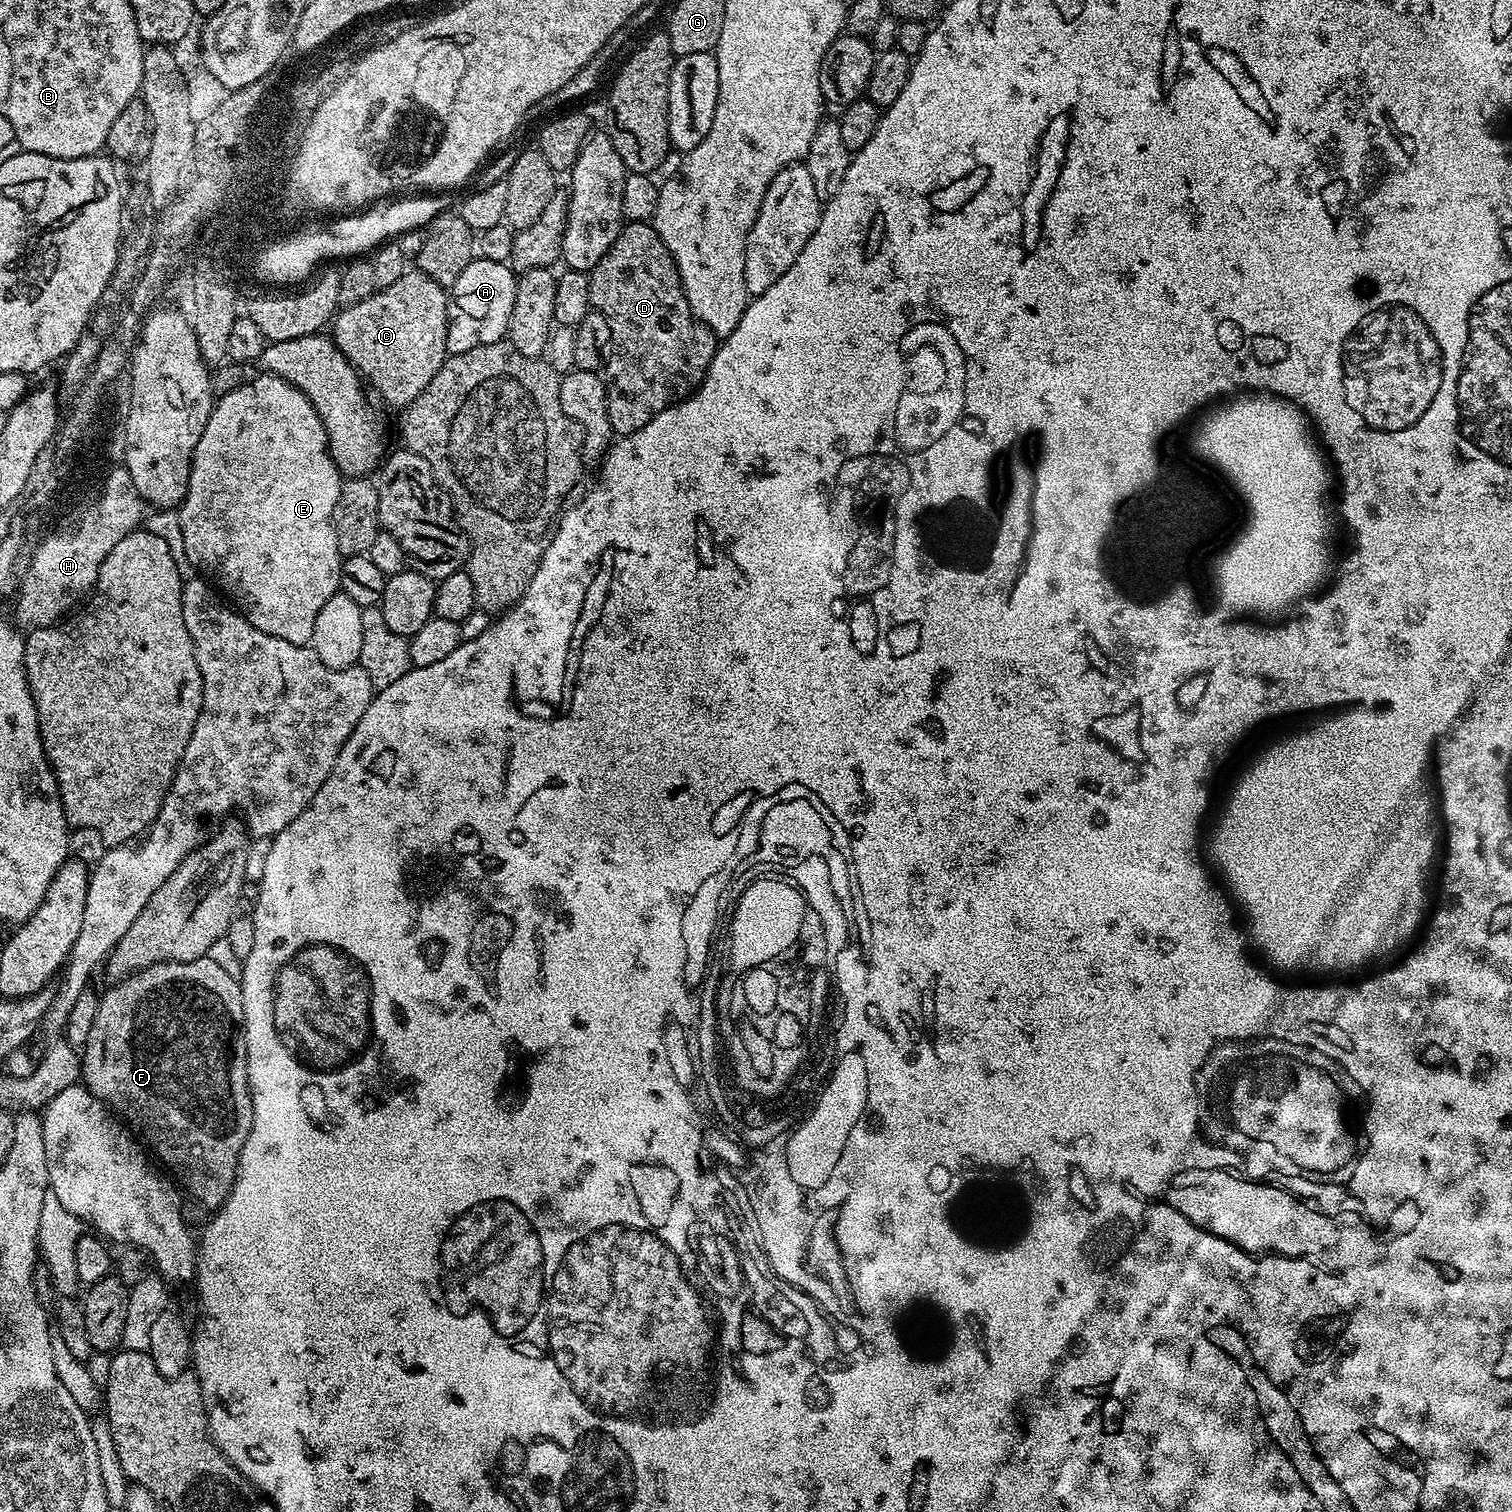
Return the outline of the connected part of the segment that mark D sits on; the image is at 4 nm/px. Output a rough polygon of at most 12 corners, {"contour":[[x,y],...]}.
{"contour":[[651,223],[592,268],[610,426],[700,387],[718,338]]}

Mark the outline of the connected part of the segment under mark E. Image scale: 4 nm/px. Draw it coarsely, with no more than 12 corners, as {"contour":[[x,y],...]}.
{"contour":[[271,374],[215,401],[189,565],[311,645],[340,591],[340,471]]}

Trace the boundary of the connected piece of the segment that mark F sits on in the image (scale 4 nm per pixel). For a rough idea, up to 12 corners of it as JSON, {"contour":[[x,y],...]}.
{"contour":[[239,979],[108,987],[84,1087],[220,1208],[252,1125]]}

